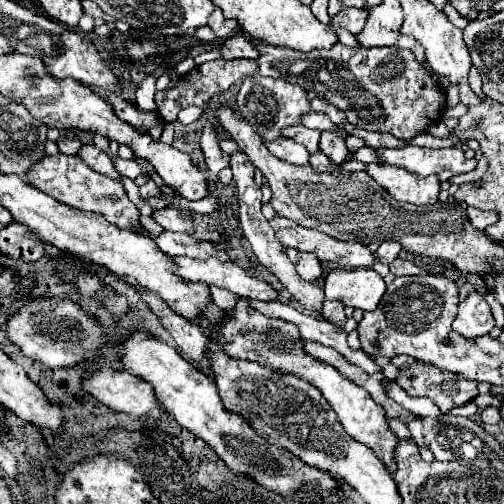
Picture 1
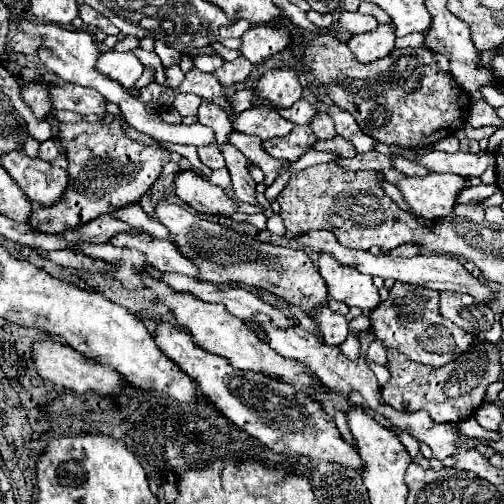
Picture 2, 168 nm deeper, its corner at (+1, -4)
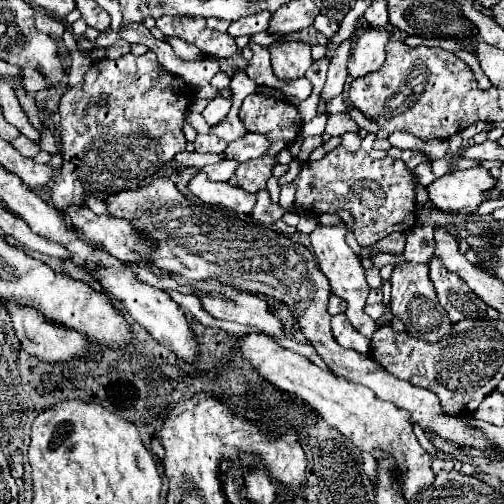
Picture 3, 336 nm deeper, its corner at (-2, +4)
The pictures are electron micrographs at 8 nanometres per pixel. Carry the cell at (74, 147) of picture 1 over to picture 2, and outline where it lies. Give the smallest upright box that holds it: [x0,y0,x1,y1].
[37,140,59,162]

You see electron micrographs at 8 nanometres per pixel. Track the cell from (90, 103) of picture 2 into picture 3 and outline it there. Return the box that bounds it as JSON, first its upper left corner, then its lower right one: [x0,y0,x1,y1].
[22,68,48,94]

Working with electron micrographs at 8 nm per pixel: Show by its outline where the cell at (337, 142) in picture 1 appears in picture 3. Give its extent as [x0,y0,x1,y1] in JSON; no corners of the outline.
[320,40,352,104]

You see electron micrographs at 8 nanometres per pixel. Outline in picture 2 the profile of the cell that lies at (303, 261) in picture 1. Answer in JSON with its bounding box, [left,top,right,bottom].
[155,200,327,314]

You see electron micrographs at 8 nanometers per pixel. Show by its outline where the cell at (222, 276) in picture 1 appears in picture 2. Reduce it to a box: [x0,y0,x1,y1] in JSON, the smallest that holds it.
[109,232,197,278]

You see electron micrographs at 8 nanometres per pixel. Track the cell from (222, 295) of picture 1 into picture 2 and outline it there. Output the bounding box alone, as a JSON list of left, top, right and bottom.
[334,412,356,446]

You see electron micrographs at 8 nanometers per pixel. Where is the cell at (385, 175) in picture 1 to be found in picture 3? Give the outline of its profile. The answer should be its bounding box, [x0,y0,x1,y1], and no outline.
[426,166,496,214]

